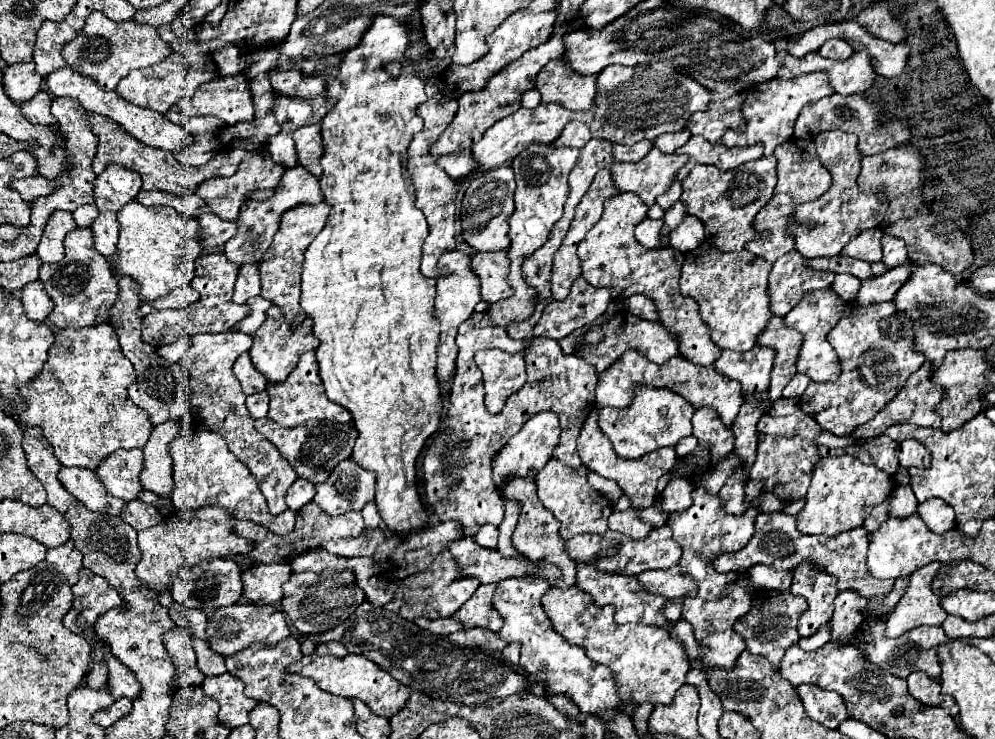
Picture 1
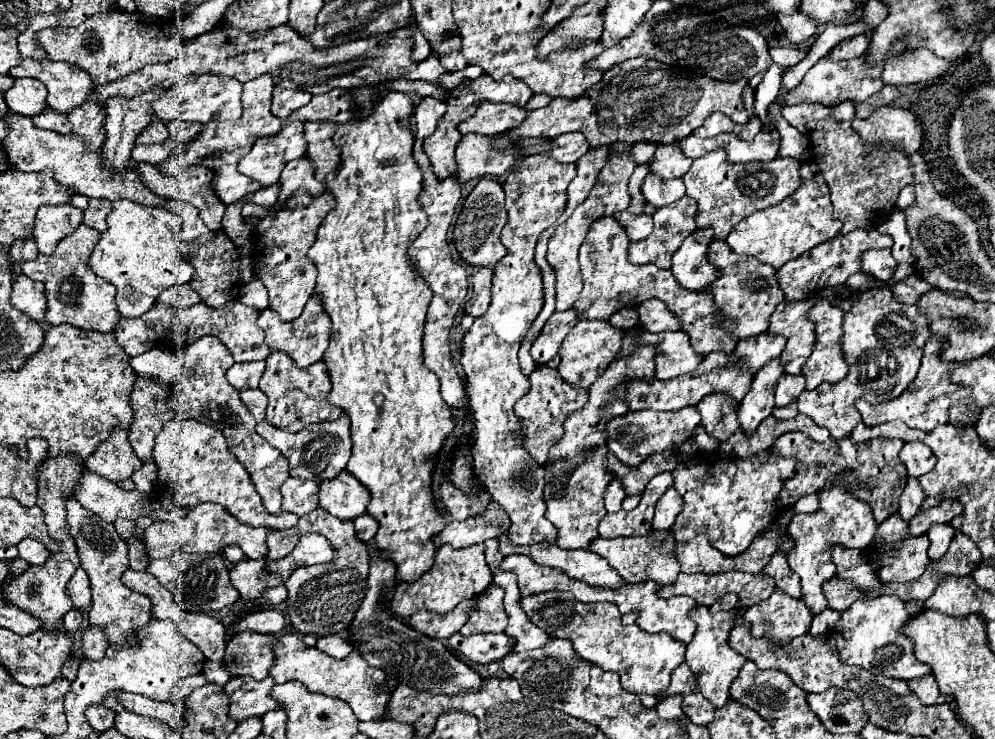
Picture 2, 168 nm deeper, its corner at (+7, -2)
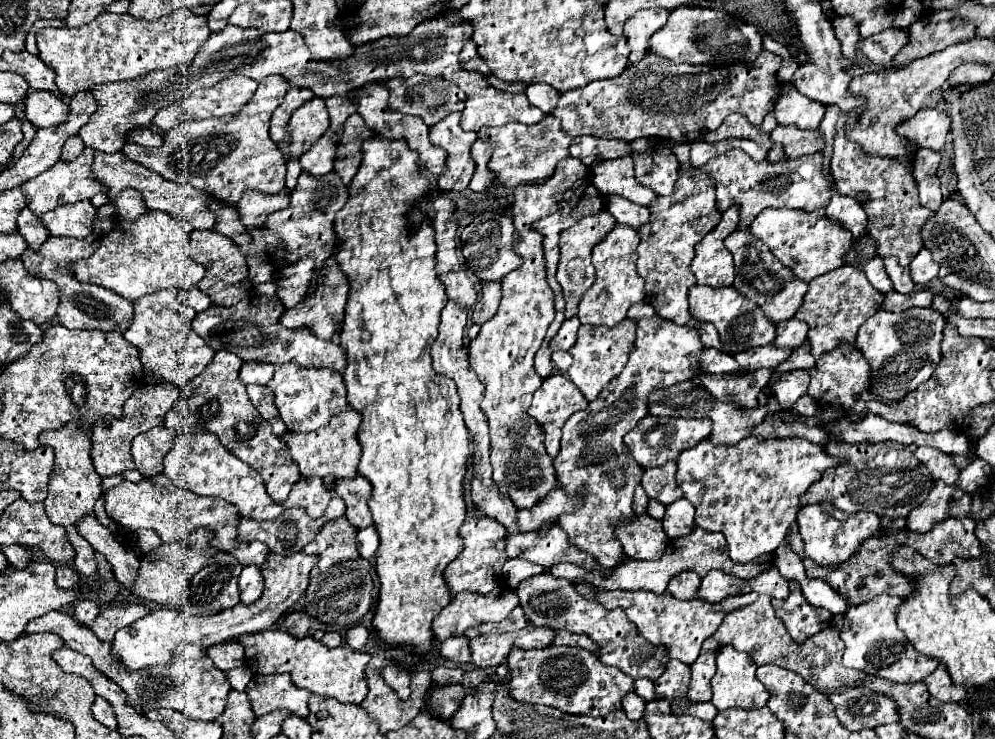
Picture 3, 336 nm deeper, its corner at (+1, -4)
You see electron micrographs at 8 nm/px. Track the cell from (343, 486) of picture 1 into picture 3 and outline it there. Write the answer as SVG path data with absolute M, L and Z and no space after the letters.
M356 475L354 479L338 479L336 493L346 503L346 517L356 529L372 525L372 515L368 509L368 499L372 495L372 485L366 477Z

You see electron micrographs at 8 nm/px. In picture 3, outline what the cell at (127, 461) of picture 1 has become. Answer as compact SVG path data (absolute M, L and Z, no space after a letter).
M170 383L144 385L144 387L136 389L132 393L132 397L126 401L126 405L122 407L122 417L120 419L116 419L114 415L100 417L92 427L92 451L90 451L90 457L92 457L96 473L100 477L110 477L110 475L120 475L126 469L132 469L134 467L132 453L130 453L132 439L138 433L144 433L144 431L148 431L152 427L162 425L164 423L164 415L174 405L178 395L180 395L178 387L170 385Z

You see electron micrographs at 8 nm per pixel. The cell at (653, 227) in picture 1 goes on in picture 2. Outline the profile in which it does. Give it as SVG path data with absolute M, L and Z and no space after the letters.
M626 211L616 215L616 219L620 219L620 223L624 223L626 227L626 233L632 241L640 241L640 239L646 239L650 233L652 233L652 217L648 215L628 215Z

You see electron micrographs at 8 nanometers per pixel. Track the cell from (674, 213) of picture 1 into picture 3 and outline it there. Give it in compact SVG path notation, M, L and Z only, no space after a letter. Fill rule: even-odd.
M681 169L674 192L668 197L657 197L650 205L650 221L638 229L638 275L644 279L646 303L650 303L660 317L676 325L686 325L692 319L688 311L688 289L696 285L696 277L690 271L690 263L696 255L694 249L722 219L714 190L714 181L706 172ZM690 221L706 223L688 225Z

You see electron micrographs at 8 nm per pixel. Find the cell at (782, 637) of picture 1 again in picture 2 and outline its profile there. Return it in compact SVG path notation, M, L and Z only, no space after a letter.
M776 589L766 601L746 609L742 619L748 623L752 637L768 639L780 647L810 629L812 613L804 601Z

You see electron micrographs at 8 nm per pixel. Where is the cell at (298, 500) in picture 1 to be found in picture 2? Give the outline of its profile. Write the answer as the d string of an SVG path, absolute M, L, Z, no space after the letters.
M290 477L282 485L282 511L296 513L298 517L318 507L318 483L308 479Z

